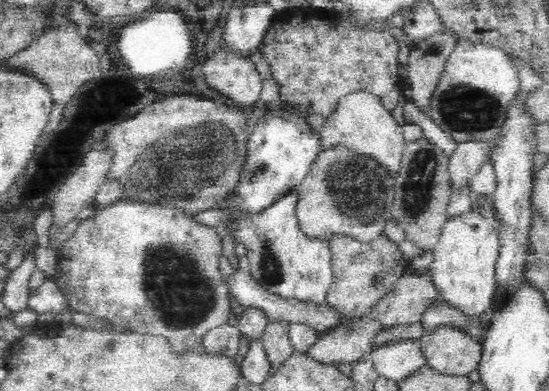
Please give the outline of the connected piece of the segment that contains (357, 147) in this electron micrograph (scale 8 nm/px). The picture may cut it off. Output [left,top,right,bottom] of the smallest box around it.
[320,90,406,178]

